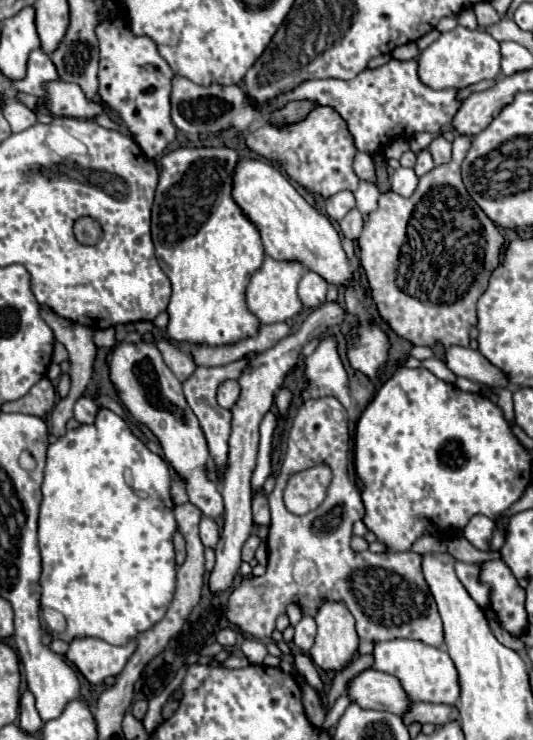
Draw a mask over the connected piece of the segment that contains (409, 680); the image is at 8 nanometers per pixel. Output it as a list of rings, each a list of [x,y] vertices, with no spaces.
[[[418,640],[376,642],[372,668],[394,674],[402,682],[410,700],[414,702],[458,702],[460,698],[458,670],[452,658],[448,656],[446,650],[438,650],[424,642],[418,642]]]

